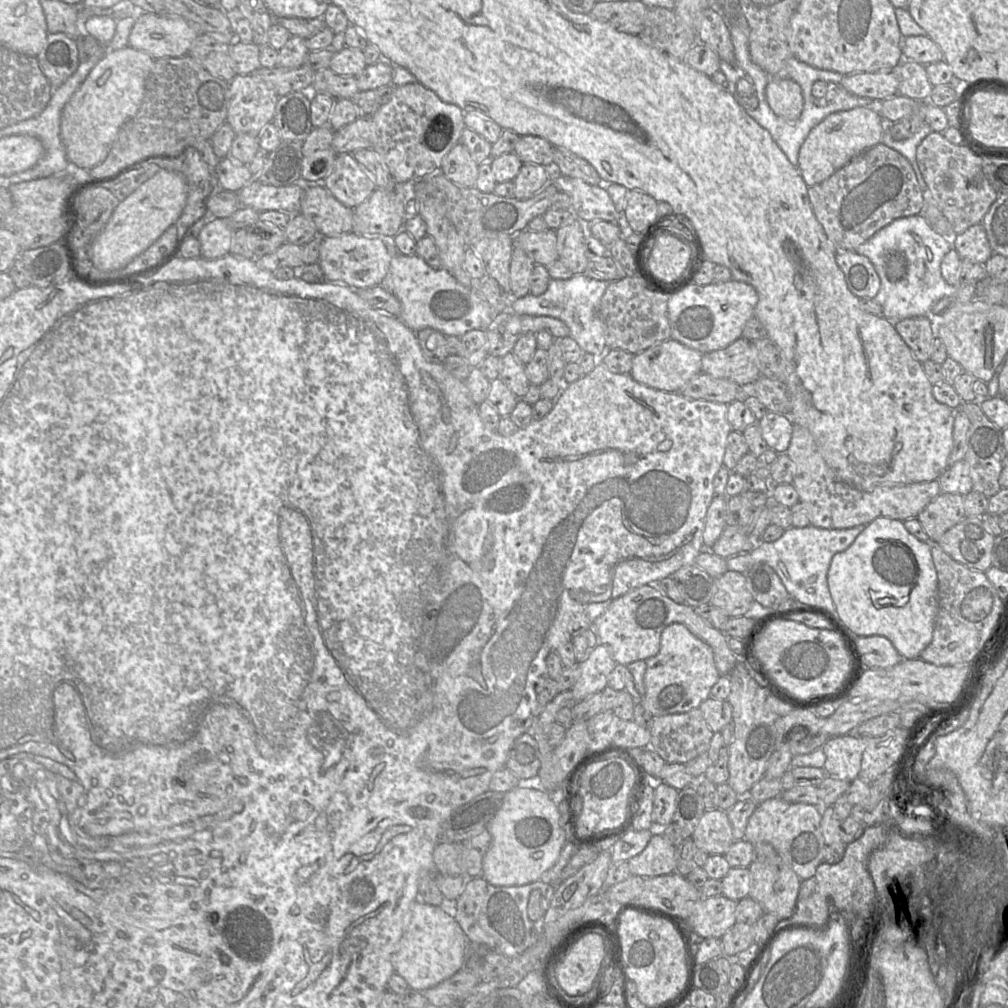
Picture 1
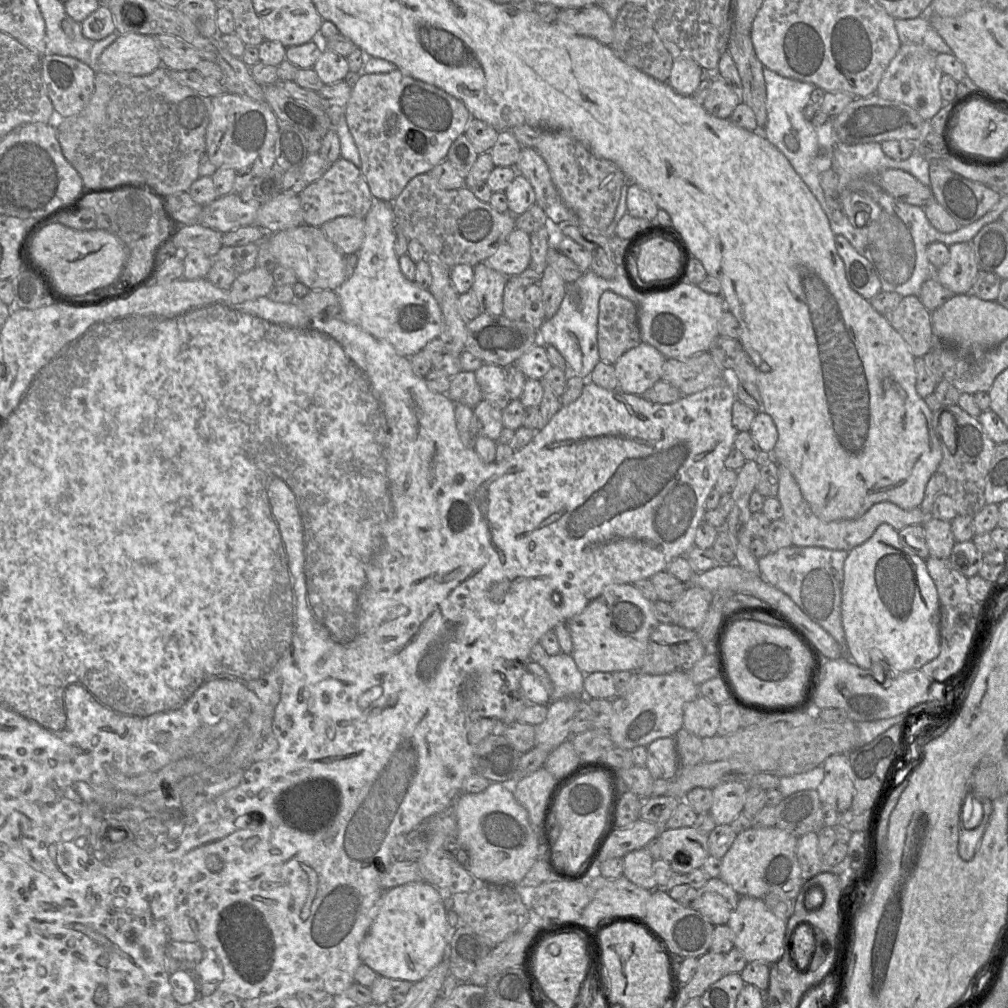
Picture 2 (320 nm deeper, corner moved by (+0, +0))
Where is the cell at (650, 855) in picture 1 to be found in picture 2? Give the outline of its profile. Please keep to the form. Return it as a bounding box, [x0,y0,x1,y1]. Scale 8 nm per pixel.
[623,849,656,890]

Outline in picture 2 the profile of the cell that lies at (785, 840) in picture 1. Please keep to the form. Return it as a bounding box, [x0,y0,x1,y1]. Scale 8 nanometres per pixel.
[720,827,804,899]

